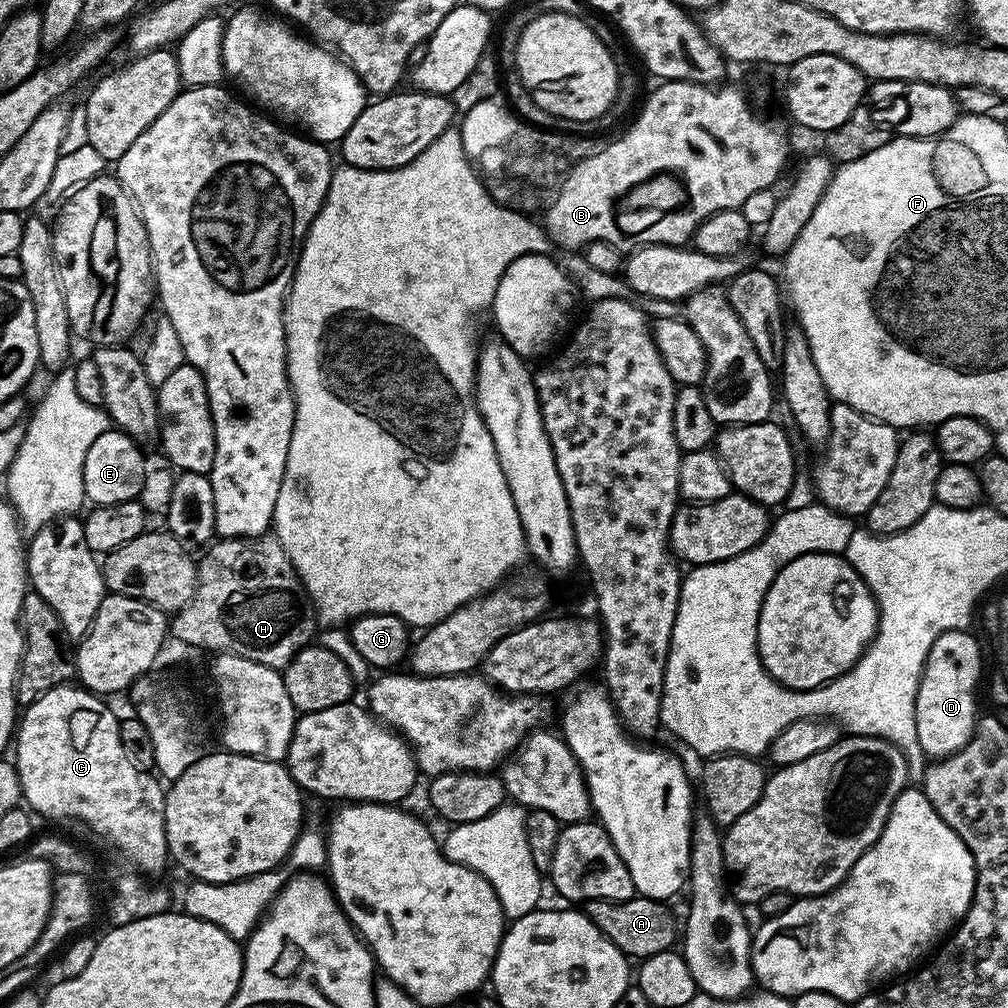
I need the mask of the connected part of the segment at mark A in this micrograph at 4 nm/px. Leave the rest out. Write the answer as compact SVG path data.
M637 894L630 897L629 900L589 900L586 904L586 911L590 922L594 922L594 926L598 926L598 930L602 930L602 934L606 934L606 938L610 938L610 942L614 942L614 946L618 946L618 950L622 950L629 958L641 961L645 960L647 956L669 951L675 945L672 944L675 940L677 943L678 916L676 920L675 914L668 907L667 903Z

